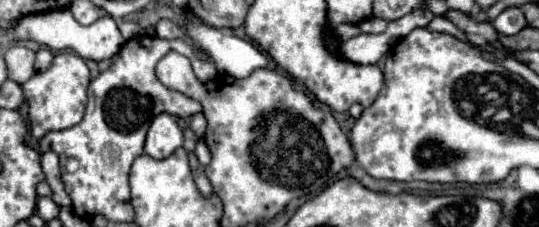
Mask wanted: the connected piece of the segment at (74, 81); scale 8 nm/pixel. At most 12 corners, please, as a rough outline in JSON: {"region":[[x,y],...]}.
{"region":[[54,56],[22,90],[32,138],[76,126],[90,70]]}

